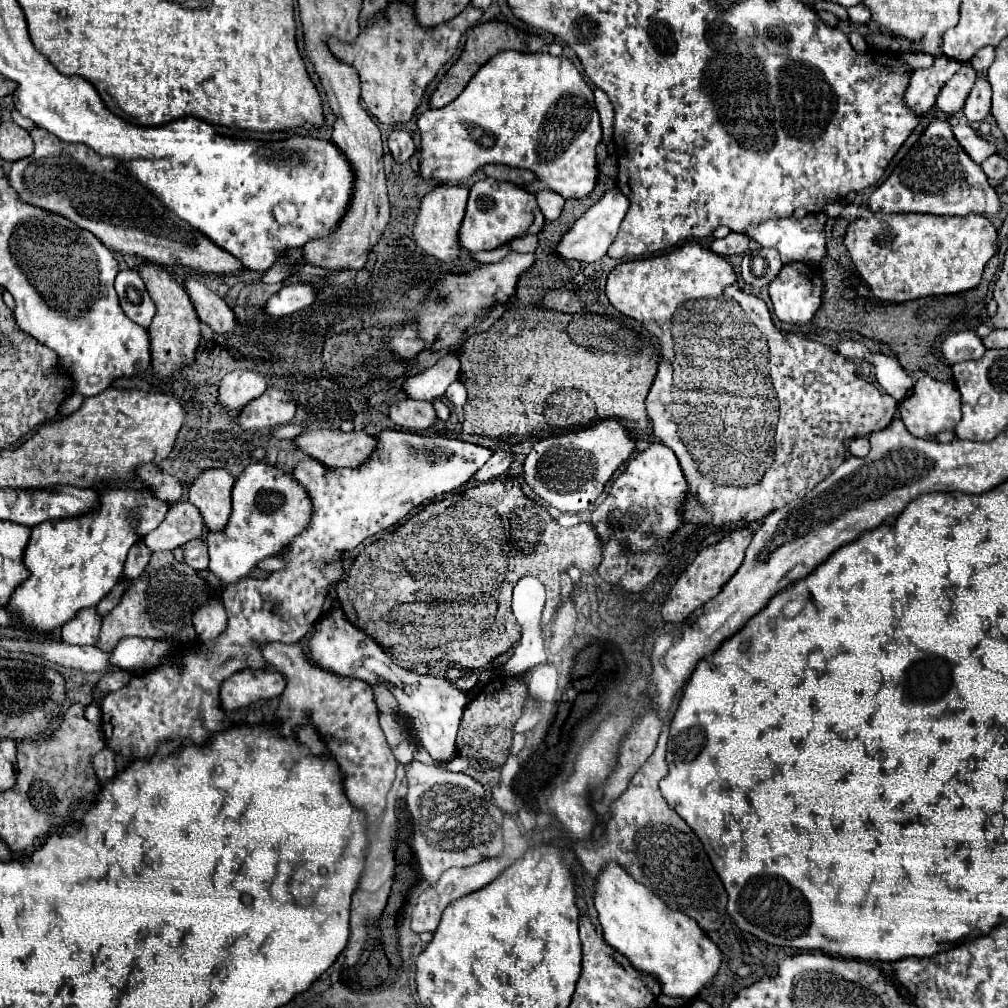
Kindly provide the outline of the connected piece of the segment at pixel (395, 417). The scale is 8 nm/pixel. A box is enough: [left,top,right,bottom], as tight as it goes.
[390,400,436,430]

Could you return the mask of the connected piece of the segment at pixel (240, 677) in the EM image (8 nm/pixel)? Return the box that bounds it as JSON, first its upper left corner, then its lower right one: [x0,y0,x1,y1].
[220,670,286,710]

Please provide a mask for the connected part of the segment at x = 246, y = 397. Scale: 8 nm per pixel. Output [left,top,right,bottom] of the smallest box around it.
[218,370,266,412]

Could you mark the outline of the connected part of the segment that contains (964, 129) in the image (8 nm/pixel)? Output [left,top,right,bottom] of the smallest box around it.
[954,124,996,164]

